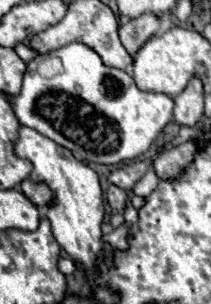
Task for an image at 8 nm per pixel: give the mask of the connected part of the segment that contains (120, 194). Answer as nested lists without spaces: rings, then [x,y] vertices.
[[[110,185],[110,189],[108,189],[108,203],[110,203],[112,209],[116,209],[116,211],[122,213],[124,207],[126,207],[126,203],[128,203],[128,193],[122,191],[122,189],[118,189],[116,185]]]

